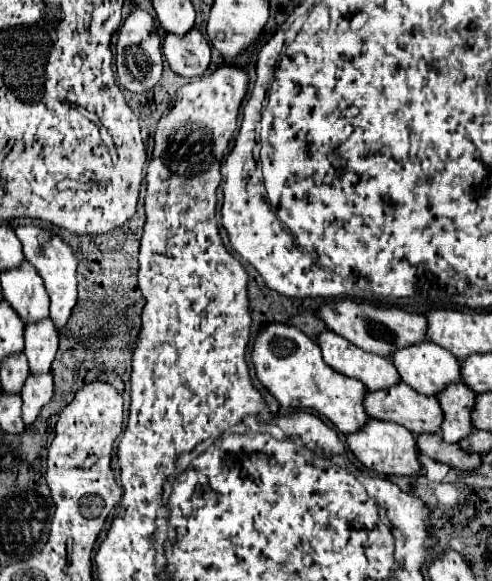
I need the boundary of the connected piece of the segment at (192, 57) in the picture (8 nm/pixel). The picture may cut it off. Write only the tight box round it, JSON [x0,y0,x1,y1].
[163,27,211,79]

